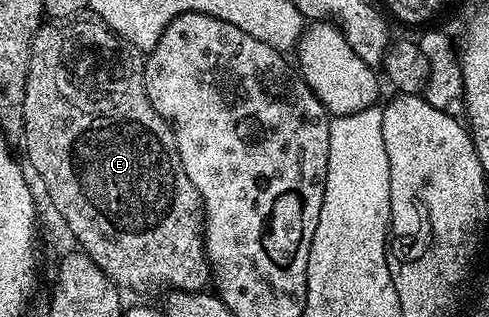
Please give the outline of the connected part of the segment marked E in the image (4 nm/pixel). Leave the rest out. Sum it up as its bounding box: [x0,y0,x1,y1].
[24,18,210,293]

